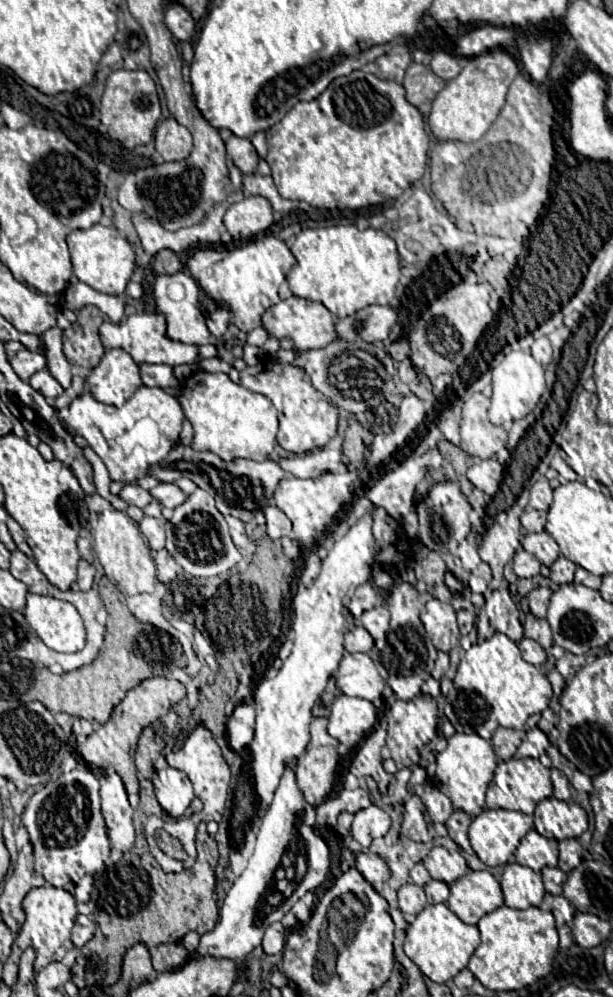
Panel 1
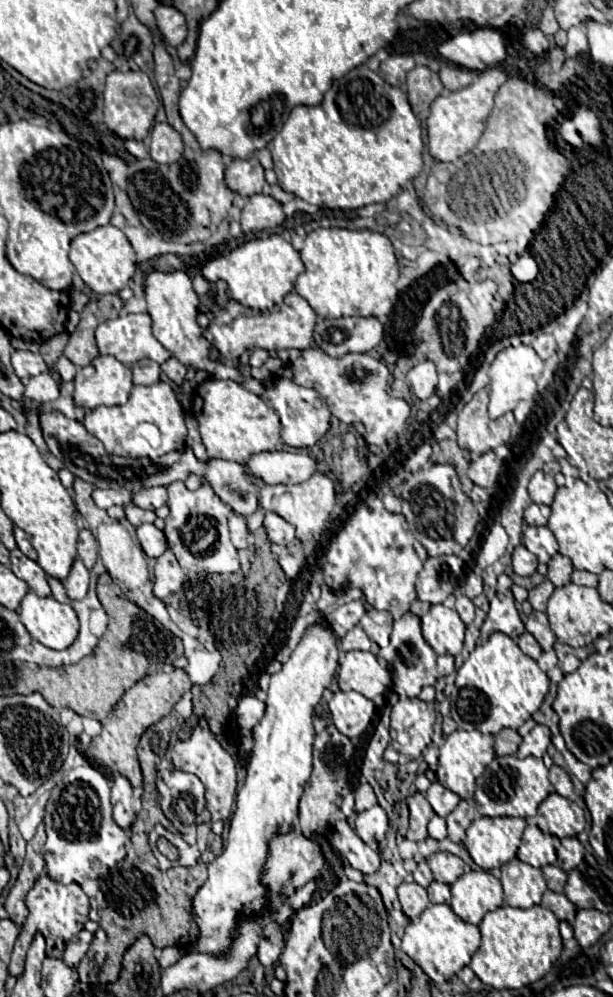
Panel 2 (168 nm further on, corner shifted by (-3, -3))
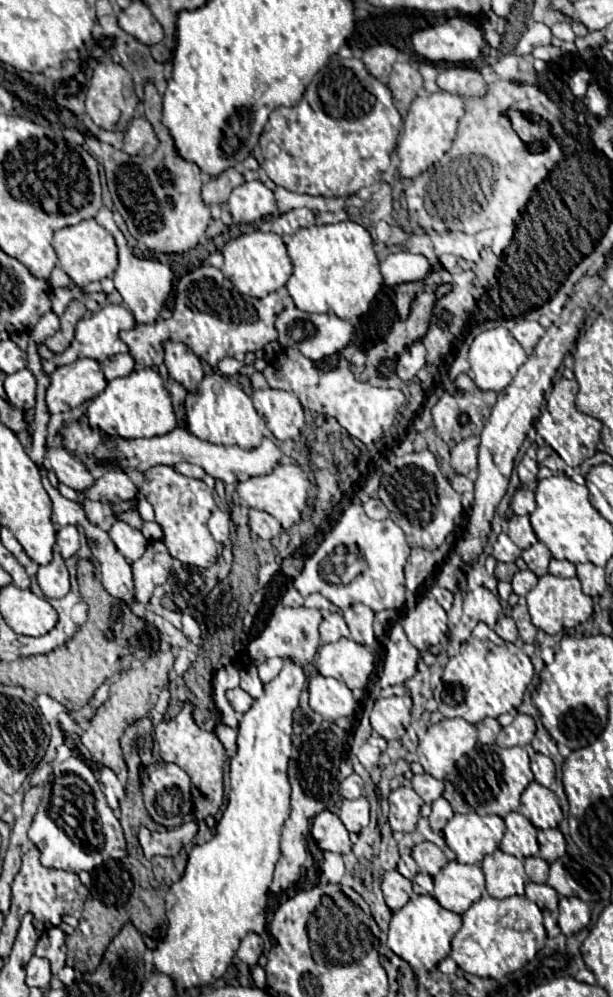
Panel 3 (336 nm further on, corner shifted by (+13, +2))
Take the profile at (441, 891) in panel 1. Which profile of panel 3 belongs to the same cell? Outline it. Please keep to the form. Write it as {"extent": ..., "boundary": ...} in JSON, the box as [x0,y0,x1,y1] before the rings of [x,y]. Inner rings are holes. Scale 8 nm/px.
{"extent":[414,874,432,894],"boundary":[[[416,874],[416,878],[414,878],[414,892],[430,894],[432,892],[432,878],[428,874]]]}

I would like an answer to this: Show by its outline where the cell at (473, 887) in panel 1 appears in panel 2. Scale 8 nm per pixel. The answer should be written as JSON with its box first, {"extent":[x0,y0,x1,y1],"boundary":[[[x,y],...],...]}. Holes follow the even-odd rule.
{"extent":[450,871,502,925],"boundary":[[[470,871],[452,883],[450,907],[466,923],[478,925],[486,913],[496,911],[502,905],[502,885],[488,871]]]}

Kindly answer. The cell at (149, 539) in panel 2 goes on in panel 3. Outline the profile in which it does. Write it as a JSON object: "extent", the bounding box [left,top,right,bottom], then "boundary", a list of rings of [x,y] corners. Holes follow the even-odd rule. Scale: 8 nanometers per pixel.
{"extent":[108,520,148,562],"boundary":[[[118,520],[118,522],[110,528],[108,536],[110,536],[110,540],[114,542],[114,546],[118,548],[118,552],[120,552],[124,558],[132,560],[132,562],[138,560],[138,558],[144,554],[146,544],[148,544],[148,540],[142,536],[140,530],[132,528],[130,524],[126,524],[126,522],[122,522],[122,520]]]}

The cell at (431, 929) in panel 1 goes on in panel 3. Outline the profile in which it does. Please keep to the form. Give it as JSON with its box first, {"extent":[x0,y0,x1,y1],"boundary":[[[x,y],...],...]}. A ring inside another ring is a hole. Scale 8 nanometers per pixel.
{"extent":[388,896,462,970],"boundary":[[[414,896],[406,906],[396,910],[390,920],[388,948],[406,960],[414,970],[436,968],[440,960],[450,954],[450,940],[460,930],[462,918],[446,908],[442,908],[432,896]]]}

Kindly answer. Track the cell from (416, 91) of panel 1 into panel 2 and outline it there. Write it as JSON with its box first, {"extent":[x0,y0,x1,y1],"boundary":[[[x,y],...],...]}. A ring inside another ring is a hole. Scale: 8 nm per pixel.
{"extent":[406,67,444,115],"boundary":[[[414,67],[414,71],[406,77],[408,87],[408,99],[412,105],[412,111],[418,115],[424,107],[430,105],[430,101],[444,91],[442,83],[438,81],[438,73],[434,73],[428,67]]]}

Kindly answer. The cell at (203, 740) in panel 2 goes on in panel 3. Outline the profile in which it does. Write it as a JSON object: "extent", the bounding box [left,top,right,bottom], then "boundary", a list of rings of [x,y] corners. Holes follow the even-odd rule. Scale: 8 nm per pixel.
{"extent":[156,702,228,820],"boundary":[[[186,702],[178,716],[172,720],[162,720],[156,726],[156,740],[160,744],[160,756],[164,762],[178,764],[192,780],[192,800],[194,800],[194,814],[198,820],[206,818],[208,814],[216,814],[224,802],[224,764],[228,754],[216,736],[216,732],[206,732],[192,720],[192,704]]]}

